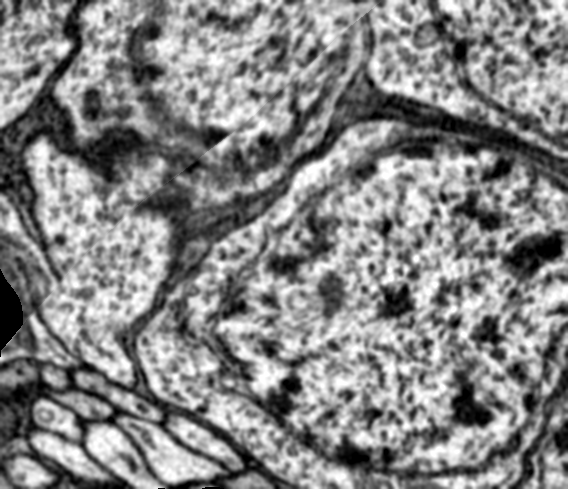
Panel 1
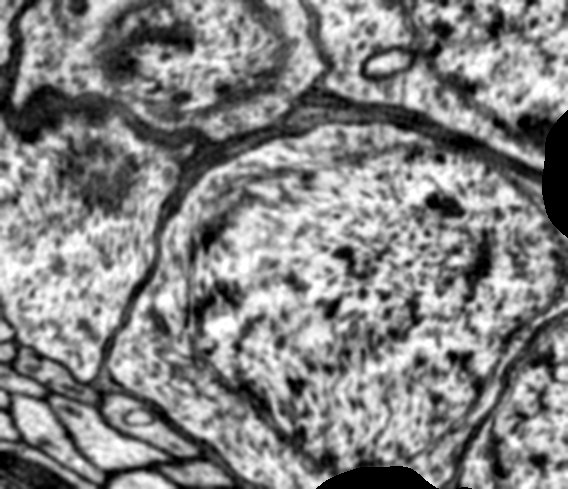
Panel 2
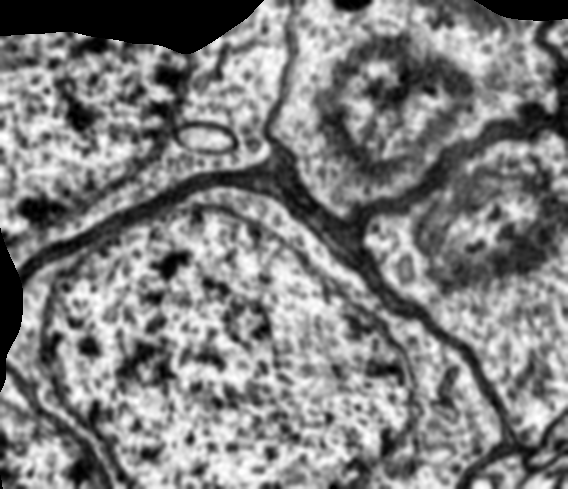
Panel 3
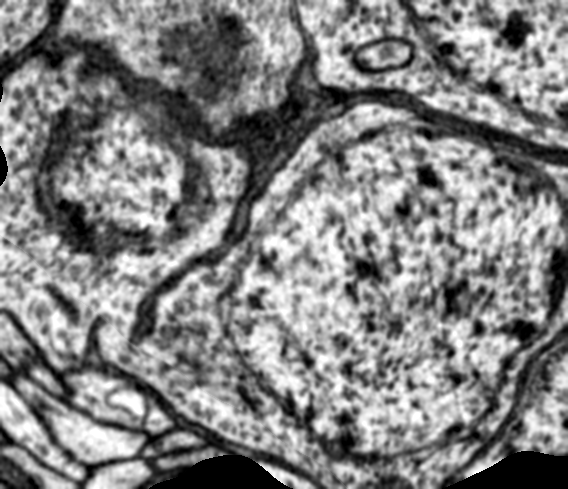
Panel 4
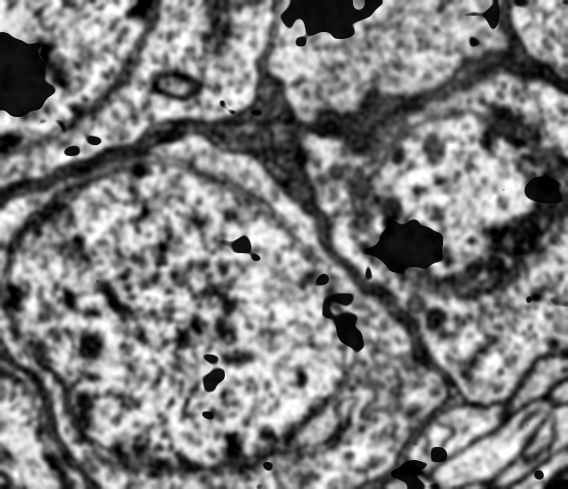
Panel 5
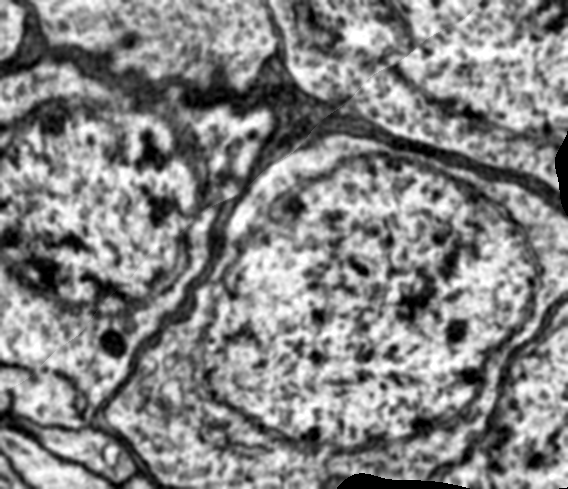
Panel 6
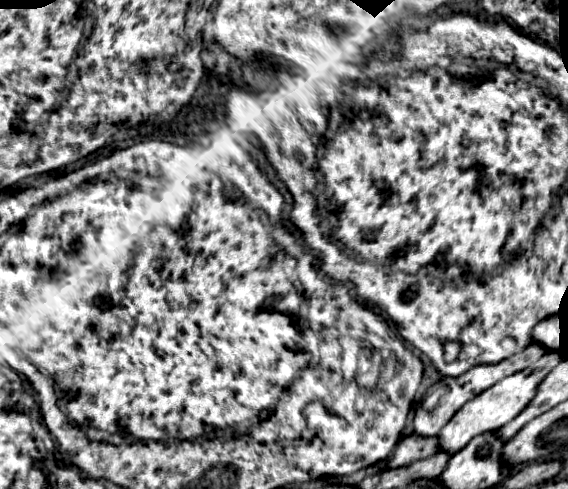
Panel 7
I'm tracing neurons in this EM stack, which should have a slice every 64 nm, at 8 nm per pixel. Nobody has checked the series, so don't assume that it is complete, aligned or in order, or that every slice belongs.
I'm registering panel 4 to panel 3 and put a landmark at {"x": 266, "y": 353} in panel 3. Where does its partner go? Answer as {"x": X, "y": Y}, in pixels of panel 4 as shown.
{"x": 360, "y": 295}

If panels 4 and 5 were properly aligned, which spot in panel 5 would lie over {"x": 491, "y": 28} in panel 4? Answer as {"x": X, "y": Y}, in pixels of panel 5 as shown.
{"x": 72, "y": 56}

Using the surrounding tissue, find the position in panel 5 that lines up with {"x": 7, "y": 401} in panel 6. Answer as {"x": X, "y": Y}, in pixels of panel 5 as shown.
{"x": 547, "y": 366}

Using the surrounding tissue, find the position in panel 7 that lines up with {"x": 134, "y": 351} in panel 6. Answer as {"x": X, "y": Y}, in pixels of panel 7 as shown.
{"x": 387, "y": 300}

